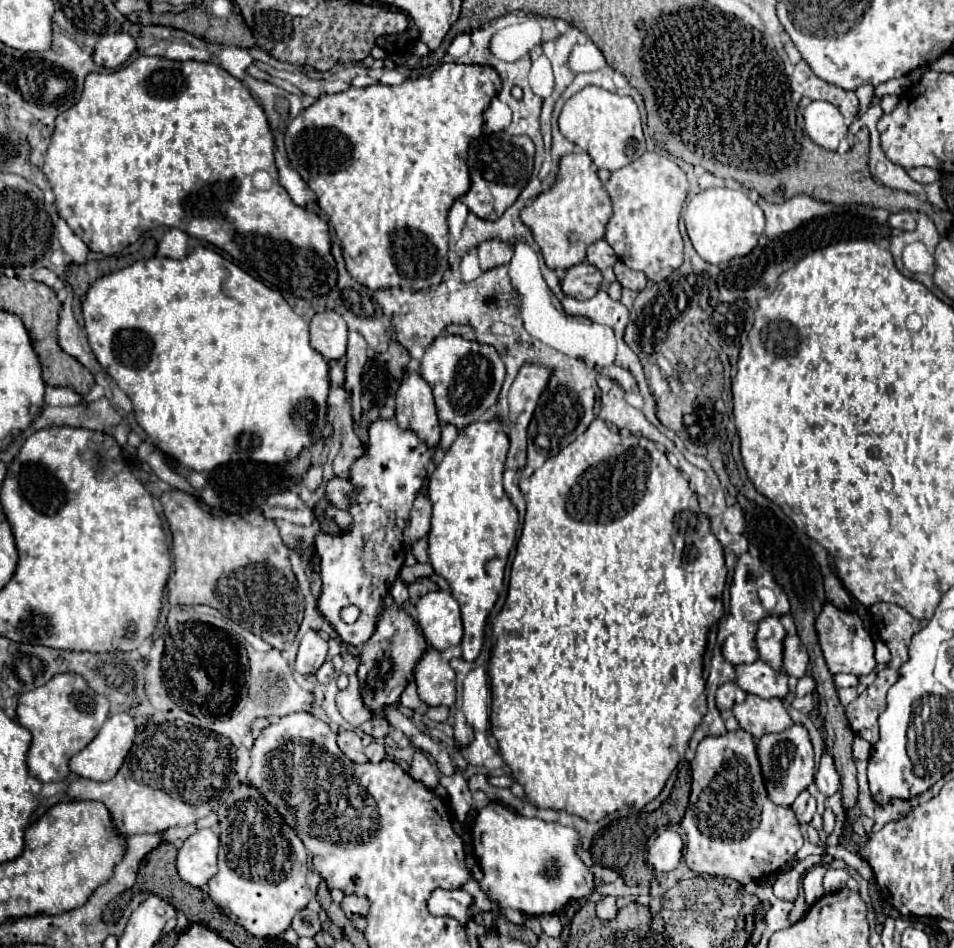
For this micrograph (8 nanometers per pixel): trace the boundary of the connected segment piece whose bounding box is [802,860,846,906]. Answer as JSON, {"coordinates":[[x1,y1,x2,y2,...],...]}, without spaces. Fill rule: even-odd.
{"coordinates":[[834,860,830,864,818,864,814,868,810,868,804,876,804,892,806,892,806,902,812,906,816,900,820,900,824,896,824,888,822,888,822,878,828,870,846,869,846,864,842,860]]}

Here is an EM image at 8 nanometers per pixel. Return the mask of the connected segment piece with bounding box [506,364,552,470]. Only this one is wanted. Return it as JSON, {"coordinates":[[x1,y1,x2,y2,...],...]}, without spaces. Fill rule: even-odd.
{"coordinates":[[524,364,510,388,510,450,506,468,520,470,526,466,526,430,534,414,536,402,546,390,552,370,538,364]]}

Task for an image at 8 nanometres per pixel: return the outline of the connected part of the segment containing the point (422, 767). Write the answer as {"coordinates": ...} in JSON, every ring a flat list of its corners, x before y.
{"coordinates":[[414,748,414,760,410,766,410,776,414,780,422,782,430,790,436,790,436,786,438,786,438,776,436,776,432,764,426,760,426,756,422,754,420,748]]}

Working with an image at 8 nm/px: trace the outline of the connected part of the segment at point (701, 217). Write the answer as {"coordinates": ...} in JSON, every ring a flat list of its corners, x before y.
{"coordinates":[[708,188,696,194,682,210,688,236,694,250,704,262,722,264,732,258,746,256,764,232,764,214,742,190,730,188]]}

